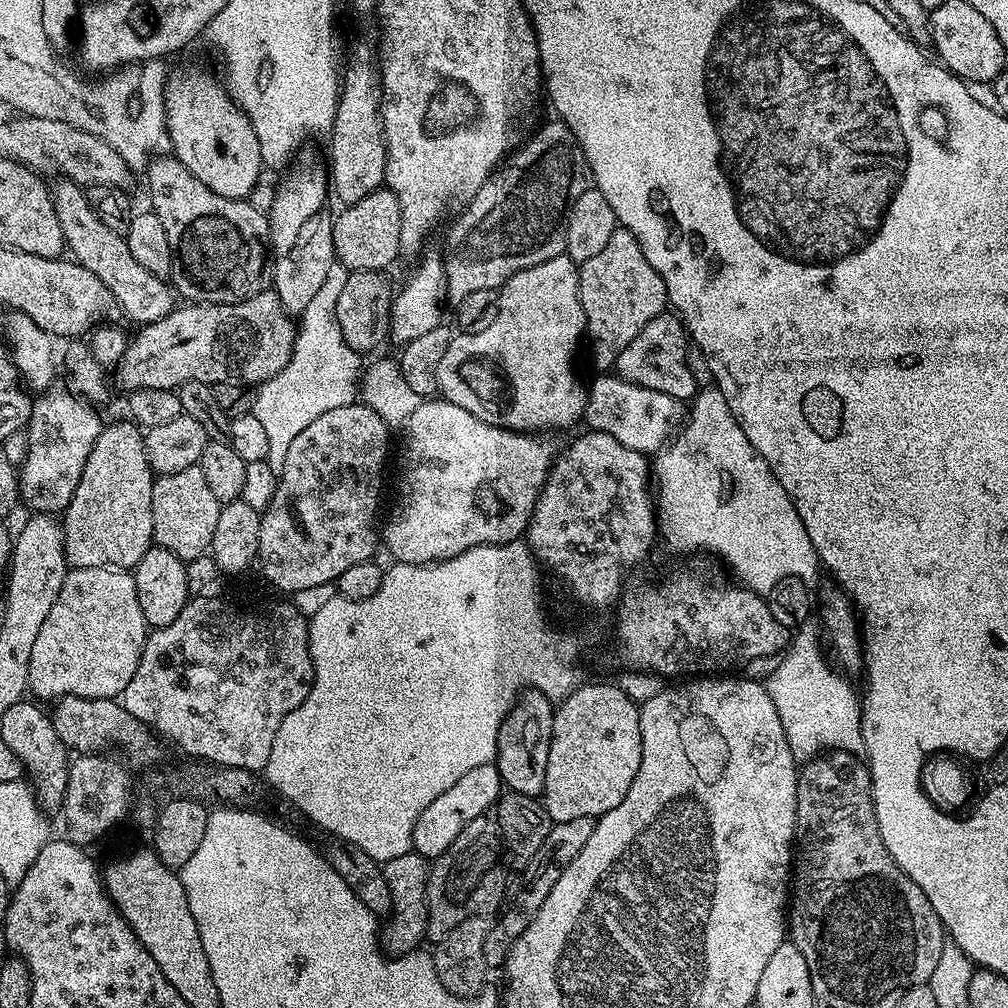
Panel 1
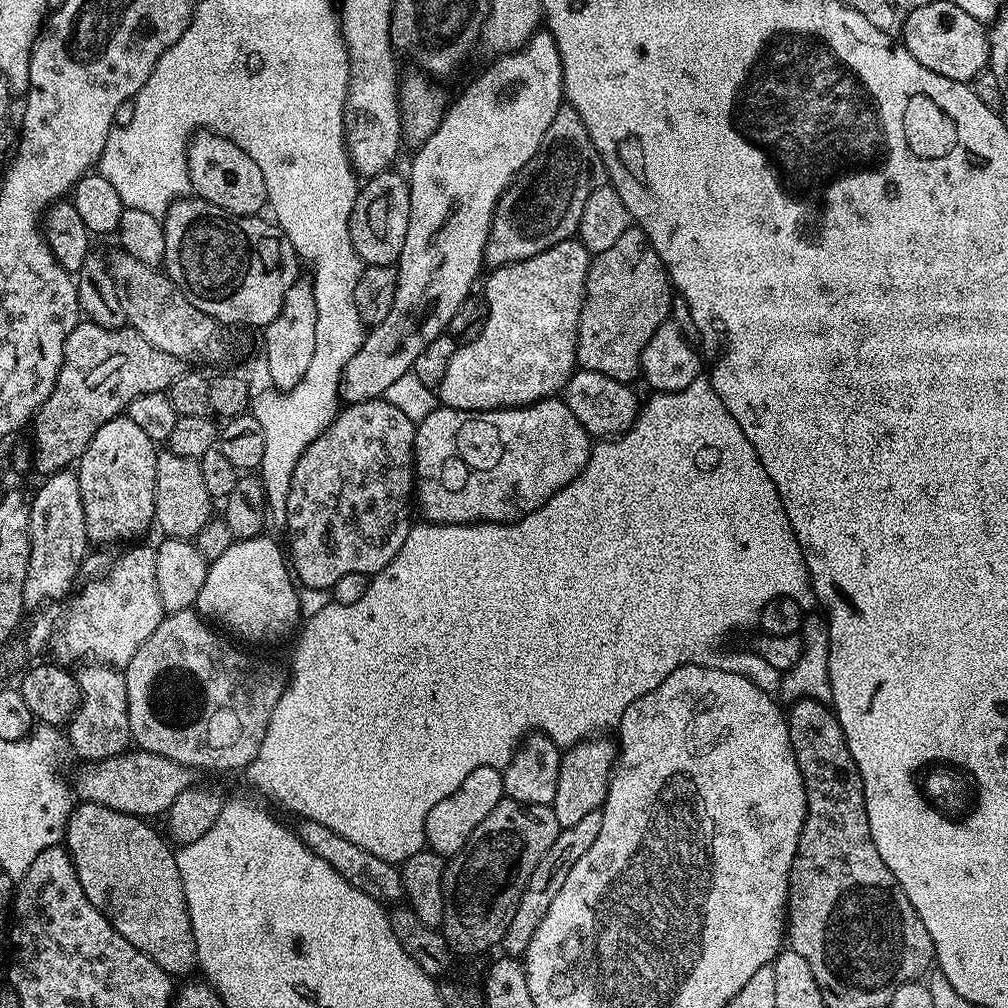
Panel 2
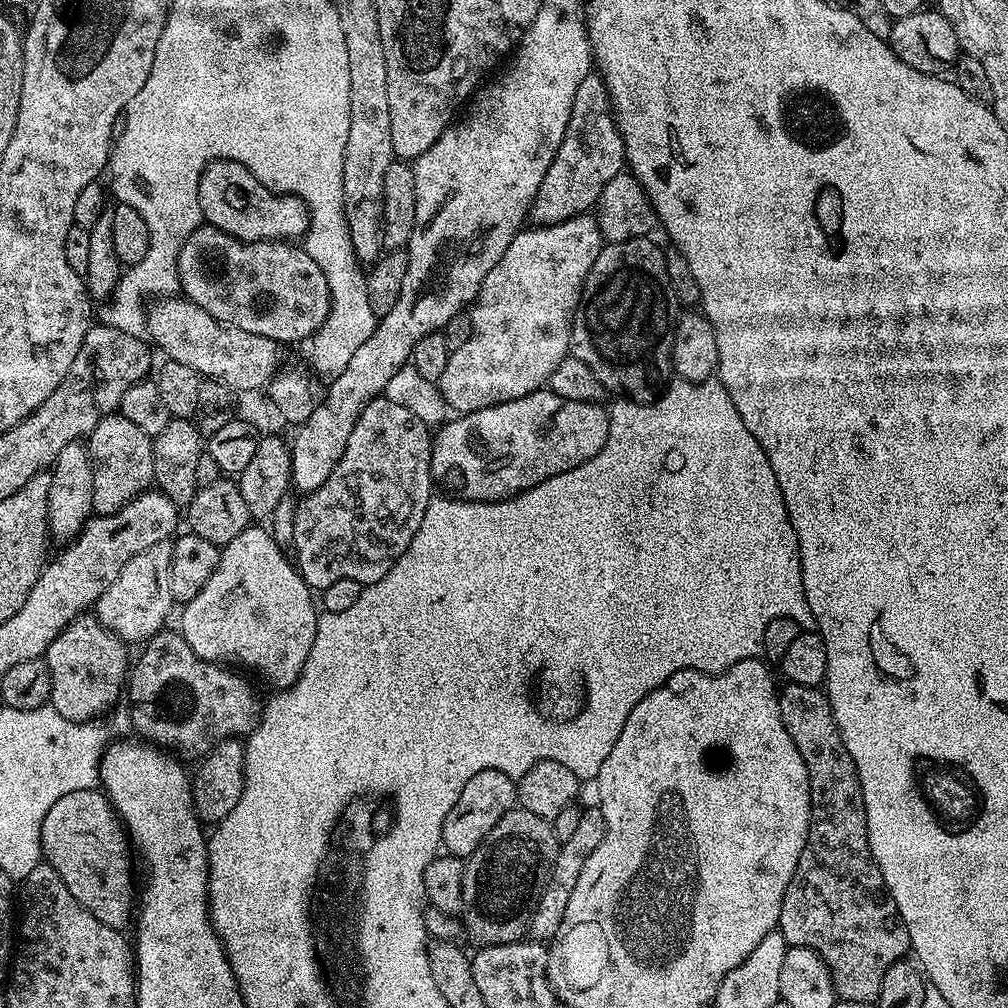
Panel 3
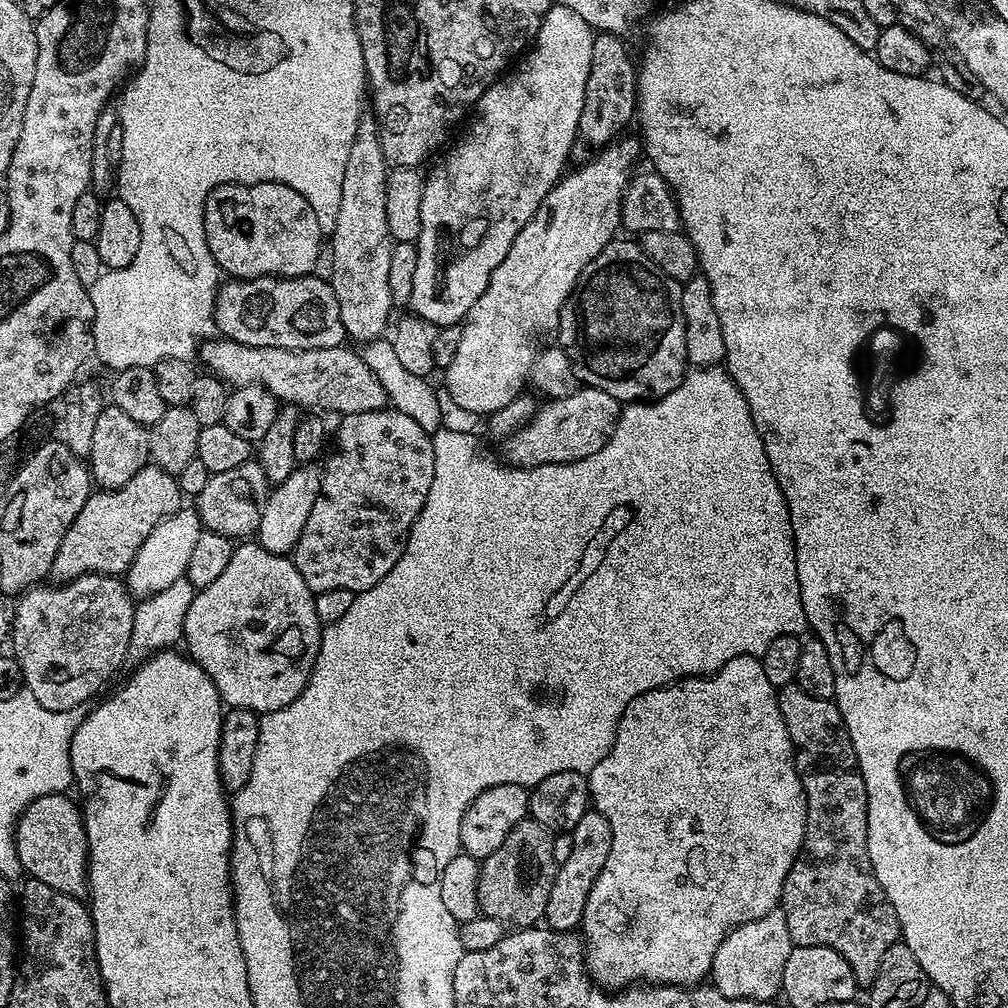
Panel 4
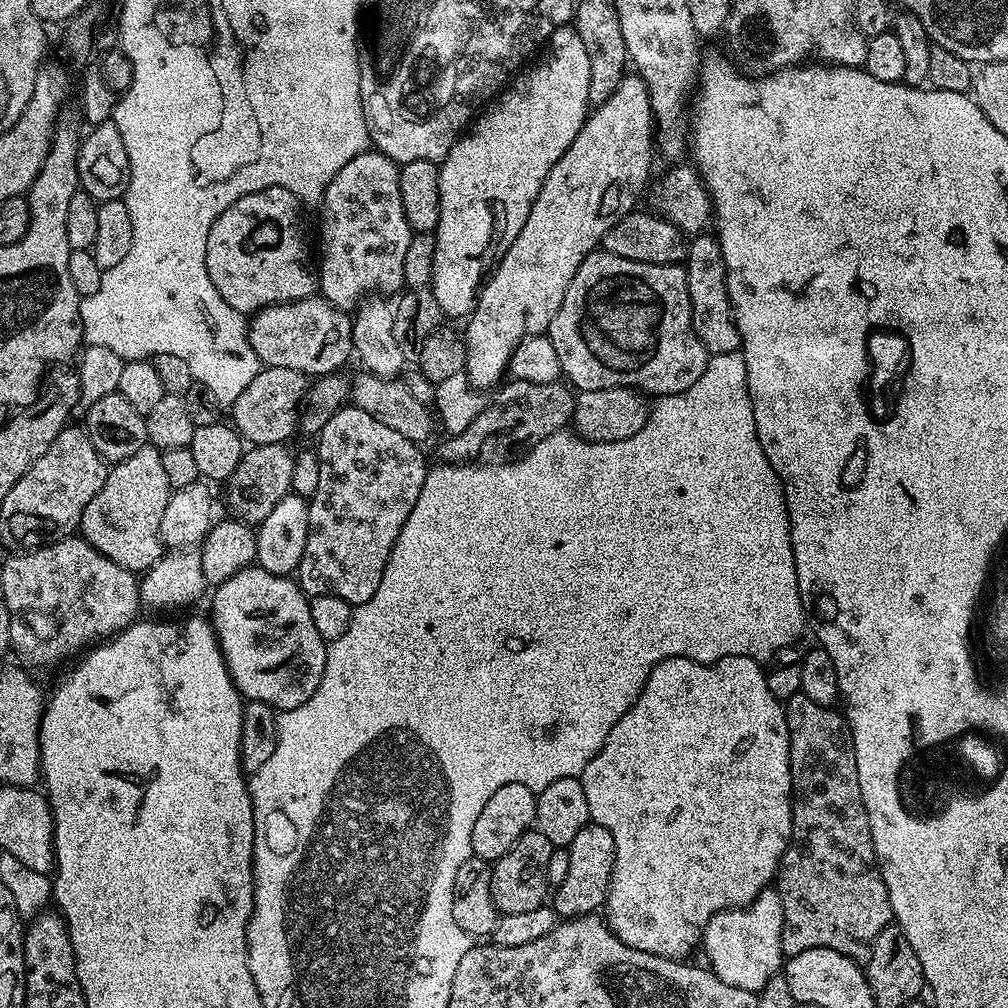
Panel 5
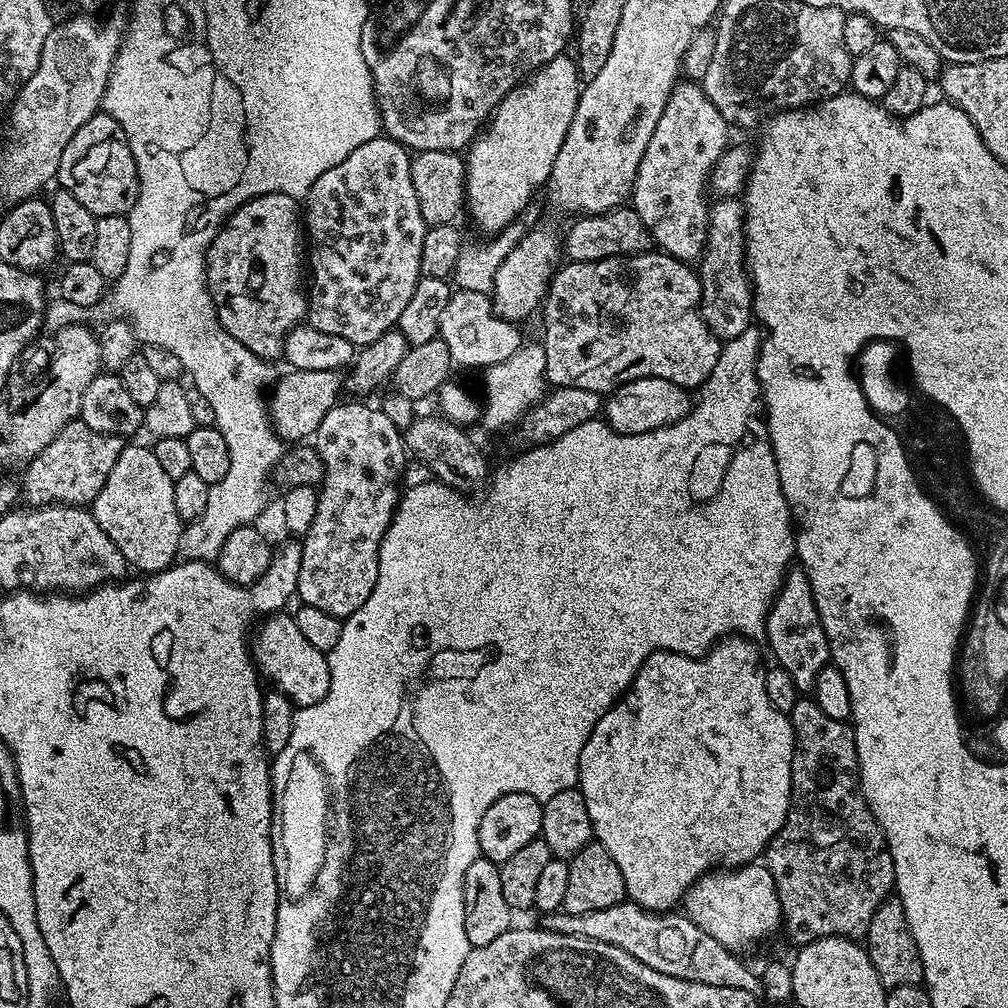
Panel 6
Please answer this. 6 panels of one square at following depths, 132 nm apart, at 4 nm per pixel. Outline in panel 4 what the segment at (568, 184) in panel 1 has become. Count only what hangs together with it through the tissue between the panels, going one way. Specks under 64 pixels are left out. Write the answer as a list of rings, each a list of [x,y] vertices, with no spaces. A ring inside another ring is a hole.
[[[608,32],[592,37],[592,57],[590,74],[586,78],[586,94],[582,102],[582,114],[578,118],[578,132],[572,144],[572,156],[588,158],[607,148],[613,140],[625,131],[628,123],[636,116],[636,73],[634,56],[628,53],[625,41]],[[621,131],[621,132],[620,132]]]

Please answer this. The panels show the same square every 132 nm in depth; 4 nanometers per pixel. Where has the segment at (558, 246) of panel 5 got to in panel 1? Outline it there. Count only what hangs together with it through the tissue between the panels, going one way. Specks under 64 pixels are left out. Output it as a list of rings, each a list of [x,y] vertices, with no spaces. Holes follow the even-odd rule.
[[[567,254],[555,256],[538,266],[530,266],[514,274],[499,289],[496,317],[486,330],[477,333],[461,331],[453,335],[442,363],[438,365],[439,395],[445,400],[470,410],[474,418],[482,418],[490,426],[509,428],[512,432],[544,434],[547,428],[568,428],[584,414],[588,401],[585,381],[576,377],[572,359],[585,335],[584,311],[580,301],[580,270]]]

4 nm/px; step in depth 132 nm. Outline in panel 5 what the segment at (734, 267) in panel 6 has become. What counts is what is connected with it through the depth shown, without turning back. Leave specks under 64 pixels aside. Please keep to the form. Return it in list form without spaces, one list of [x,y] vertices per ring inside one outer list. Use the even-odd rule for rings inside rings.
[[[696,234],[689,239],[684,269],[690,290],[694,334],[698,334],[704,349],[712,356],[741,351],[738,326],[732,317],[732,303],[726,286],[726,262],[722,258],[722,246],[716,241],[715,235]]]

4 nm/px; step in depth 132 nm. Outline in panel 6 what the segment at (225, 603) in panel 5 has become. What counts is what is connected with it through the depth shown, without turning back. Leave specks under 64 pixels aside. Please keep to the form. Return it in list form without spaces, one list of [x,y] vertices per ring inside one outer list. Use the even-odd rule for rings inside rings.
[[[272,614],[260,629],[254,632],[254,647],[251,649],[252,659],[259,675],[268,680],[277,692],[285,692],[297,708],[314,706],[314,702],[322,702],[326,698],[326,690],[330,690],[330,666],[328,657],[318,646],[313,646],[298,630],[295,615]]]

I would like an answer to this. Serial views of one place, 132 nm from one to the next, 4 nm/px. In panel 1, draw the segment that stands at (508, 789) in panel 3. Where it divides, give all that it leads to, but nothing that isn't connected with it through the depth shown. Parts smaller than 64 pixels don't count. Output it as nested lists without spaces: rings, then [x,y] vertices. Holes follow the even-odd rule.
[[[495,763],[474,766],[462,778],[458,778],[458,782],[454,782],[454,786],[446,790],[446,794],[438,794],[438,798],[434,798],[434,802],[430,802],[426,810],[422,810],[412,830],[414,851],[425,858],[441,856],[450,846],[450,842],[454,842],[454,838],[462,834],[464,827],[474,822],[474,818],[478,818],[478,814],[489,808],[500,795],[502,785]]]

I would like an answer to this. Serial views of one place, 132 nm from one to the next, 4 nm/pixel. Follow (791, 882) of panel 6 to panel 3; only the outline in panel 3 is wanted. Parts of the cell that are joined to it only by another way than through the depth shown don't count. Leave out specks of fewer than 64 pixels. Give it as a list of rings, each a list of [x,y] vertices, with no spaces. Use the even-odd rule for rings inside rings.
[[[785,683],[779,689],[778,695],[786,734],[790,734],[794,746],[798,746],[798,754],[802,754],[802,762],[806,762],[812,803],[808,841],[802,850],[802,858],[798,858],[794,878],[790,878],[790,886],[786,886],[778,930],[789,946],[809,948],[821,956],[830,970],[834,990],[839,999],[866,1002],[871,1005],[882,986],[886,970],[890,970],[894,962],[909,955],[908,931],[904,919],[900,917],[898,906],[889,894],[886,882],[878,870],[876,860],[872,857],[862,786],[856,773],[854,758],[850,758],[838,726],[834,722],[827,691]]]

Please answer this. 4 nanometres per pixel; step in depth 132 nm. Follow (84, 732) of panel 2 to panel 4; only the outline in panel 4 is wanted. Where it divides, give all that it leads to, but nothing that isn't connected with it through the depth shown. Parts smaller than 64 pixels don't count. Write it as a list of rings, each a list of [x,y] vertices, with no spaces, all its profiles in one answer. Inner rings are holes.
[[[91,572],[85,576],[79,576],[73,580],[65,580],[63,582],[41,582],[35,587],[28,589],[26,592],[20,593],[14,604],[14,611],[10,616],[10,645],[12,644],[11,655],[18,662],[20,667],[20,675],[22,677],[23,687],[34,698],[38,698],[38,702],[42,706],[46,706],[46,710],[54,710],[55,712],[65,712],[71,708],[78,708],[87,705],[87,700],[119,670],[125,667],[128,659],[128,647],[130,646],[130,630],[134,630],[134,614],[136,613],[136,604],[131,592],[128,591],[128,585],[120,576],[107,576],[101,572]]]

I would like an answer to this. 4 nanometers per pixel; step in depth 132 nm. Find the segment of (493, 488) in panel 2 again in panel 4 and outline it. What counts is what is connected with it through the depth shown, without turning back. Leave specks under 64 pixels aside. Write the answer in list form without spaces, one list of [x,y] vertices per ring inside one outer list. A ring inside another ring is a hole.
[[[577,387],[576,392],[566,398],[541,403],[530,422],[503,441],[503,459],[518,468],[533,468],[542,464],[565,464],[578,462],[578,458],[590,458],[590,454],[598,454],[598,450],[606,446],[610,434],[614,434],[621,407],[621,401],[606,394],[606,390]]]

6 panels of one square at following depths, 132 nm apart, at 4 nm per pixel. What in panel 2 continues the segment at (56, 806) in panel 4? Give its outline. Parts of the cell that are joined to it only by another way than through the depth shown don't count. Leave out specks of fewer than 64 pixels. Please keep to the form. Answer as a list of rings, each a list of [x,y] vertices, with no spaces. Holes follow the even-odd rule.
[[[80,802],[68,816],[62,844],[68,850],[86,898],[90,898],[92,905],[108,919],[110,926],[114,926],[114,930],[118,930],[126,942],[146,953],[162,971],[179,978],[197,967],[194,930],[190,926],[176,852],[168,849],[169,841],[163,835],[160,837],[148,824],[151,823],[147,819],[120,813],[108,806]]]

